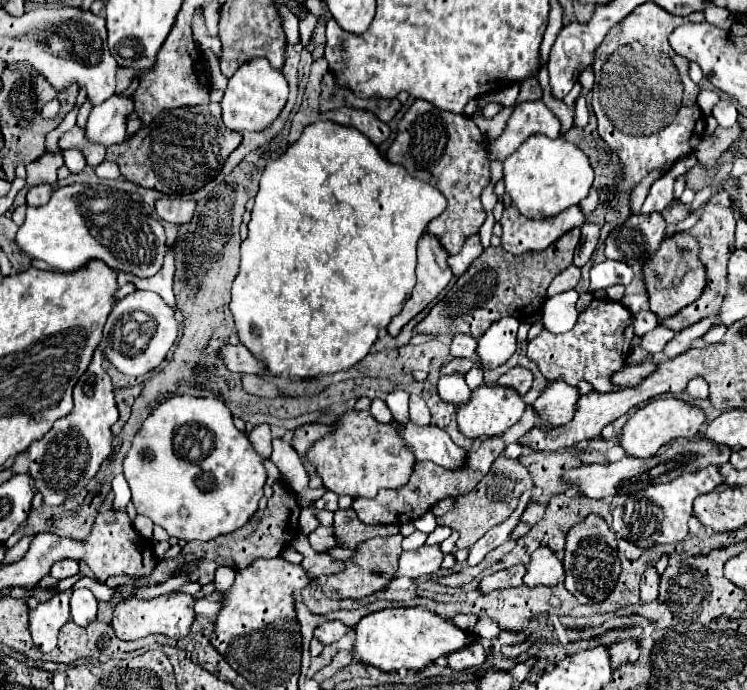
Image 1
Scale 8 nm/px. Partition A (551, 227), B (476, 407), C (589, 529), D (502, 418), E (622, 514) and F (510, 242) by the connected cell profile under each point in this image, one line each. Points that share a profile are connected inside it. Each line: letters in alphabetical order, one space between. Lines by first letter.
A F
B D
C
E

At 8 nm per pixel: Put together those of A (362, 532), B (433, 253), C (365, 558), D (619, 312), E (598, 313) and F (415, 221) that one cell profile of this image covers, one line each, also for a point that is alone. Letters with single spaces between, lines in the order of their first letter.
A
B
C
D E
F

